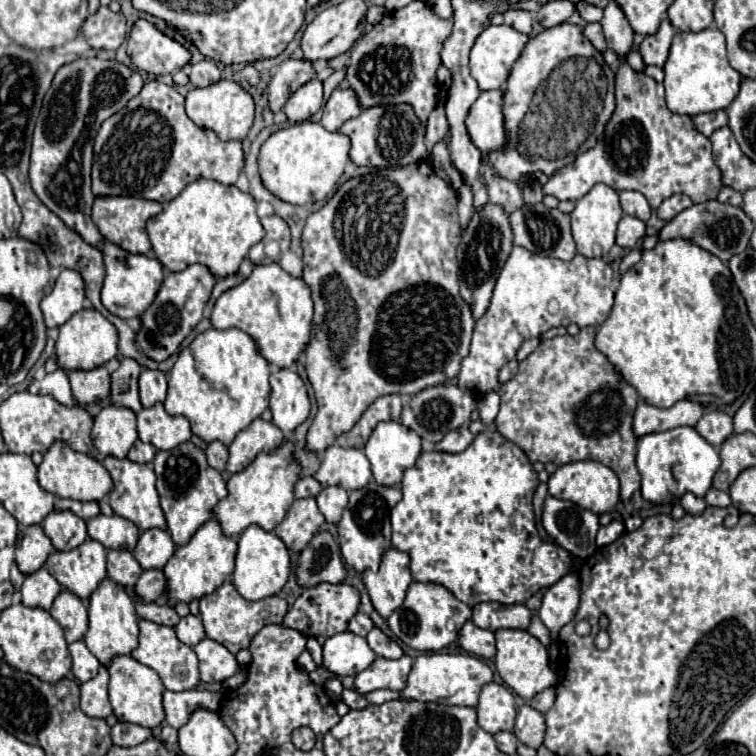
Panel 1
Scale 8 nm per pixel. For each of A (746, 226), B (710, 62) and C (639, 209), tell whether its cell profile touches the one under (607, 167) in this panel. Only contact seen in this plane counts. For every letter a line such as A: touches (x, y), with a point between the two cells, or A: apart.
A: touches (705, 201)
B: touches (667, 105)
C: touches (641, 194)

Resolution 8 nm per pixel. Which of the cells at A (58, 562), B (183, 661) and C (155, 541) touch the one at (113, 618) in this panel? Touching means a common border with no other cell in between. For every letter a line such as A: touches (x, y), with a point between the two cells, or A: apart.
A: touches (95, 588)
B: touches (138, 636)
C: apart

